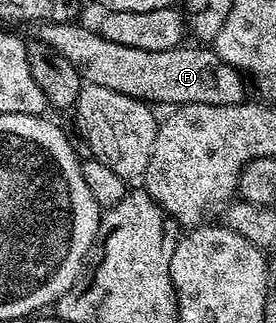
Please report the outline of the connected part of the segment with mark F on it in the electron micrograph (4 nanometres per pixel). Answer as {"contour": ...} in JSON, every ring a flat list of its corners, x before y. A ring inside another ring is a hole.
{"contour":[[77,21,67,23,38,22,35,27,37,29,36,38,40,42,51,45,51,49,55,49,55,53,67,57,67,61,71,61,71,65,75,65,76,71,86,84,95,84,101,88,113,89,125,96,131,96,133,99,143,99,148,103,167,103,169,107,183,104,229,105,242,103,246,98,243,83,245,79,242,72,223,62,212,48,201,45,193,45,197,47,182,45,173,47,170,50,131,49,130,46,107,41,94,28,91,30,79,24,80,22]]}

